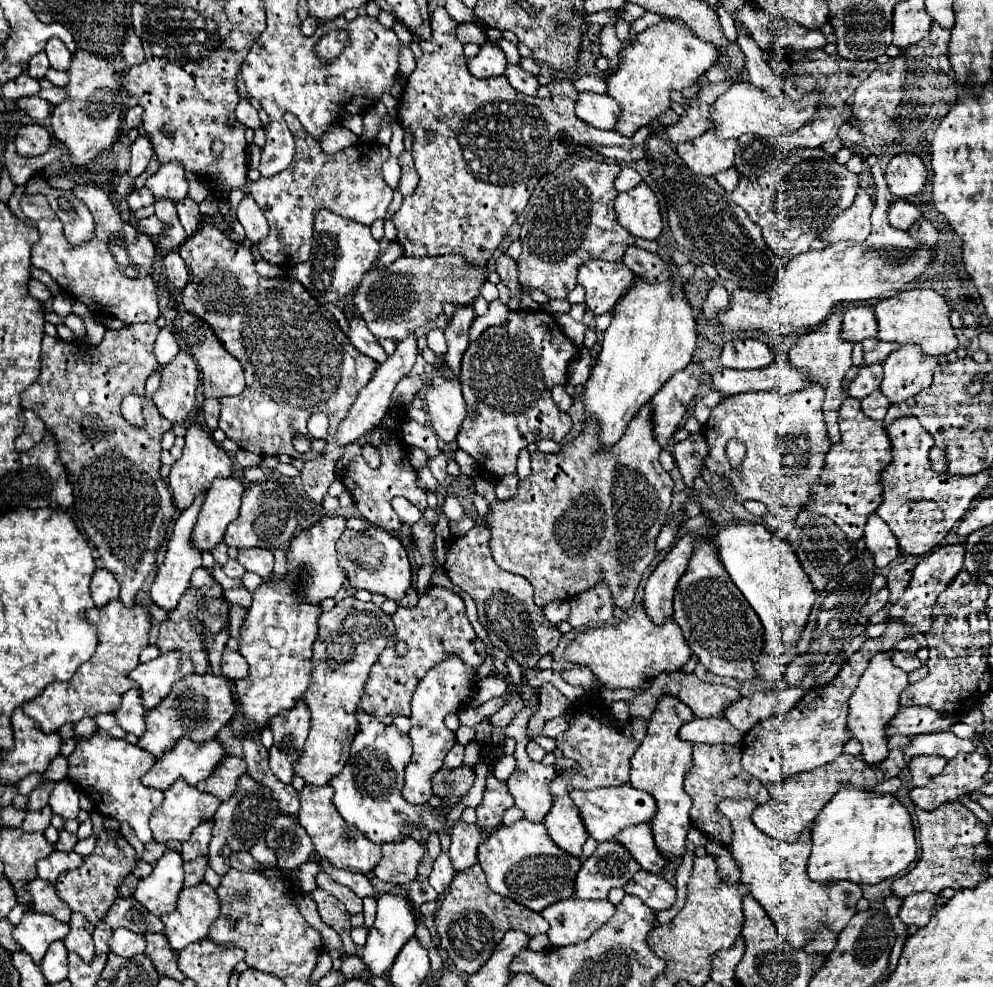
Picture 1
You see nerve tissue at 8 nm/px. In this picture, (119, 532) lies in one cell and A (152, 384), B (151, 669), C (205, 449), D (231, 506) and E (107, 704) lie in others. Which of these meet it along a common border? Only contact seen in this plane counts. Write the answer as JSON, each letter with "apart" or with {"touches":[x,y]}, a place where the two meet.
{"A":{"touches":[145,382]},"B":"apart","C":{"touches":[170,492]},"D":"apart","E":{"touches":[124,603]}}

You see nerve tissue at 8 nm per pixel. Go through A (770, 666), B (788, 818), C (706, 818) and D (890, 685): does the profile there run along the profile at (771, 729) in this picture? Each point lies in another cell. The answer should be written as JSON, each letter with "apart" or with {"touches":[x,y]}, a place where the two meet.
{"A":"apart","B":{"touches":[810,769]},"C":{"touches":[748,771]},"D":{"touches":[846,724]}}

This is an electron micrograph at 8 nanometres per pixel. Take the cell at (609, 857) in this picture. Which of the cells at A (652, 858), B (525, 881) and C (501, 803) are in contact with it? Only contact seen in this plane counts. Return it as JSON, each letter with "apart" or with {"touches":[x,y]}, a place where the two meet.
{"A":{"touches":[629,852]},"B":{"touches":[576,877]},"C":"apart"}

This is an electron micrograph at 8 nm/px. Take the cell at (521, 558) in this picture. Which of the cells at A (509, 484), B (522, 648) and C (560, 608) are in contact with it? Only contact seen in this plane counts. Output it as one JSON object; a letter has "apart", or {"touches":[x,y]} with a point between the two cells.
{"A":{"touches":[513,496]},"B":{"touches":[511,572]},"C":{"touches":[555,599]}}

